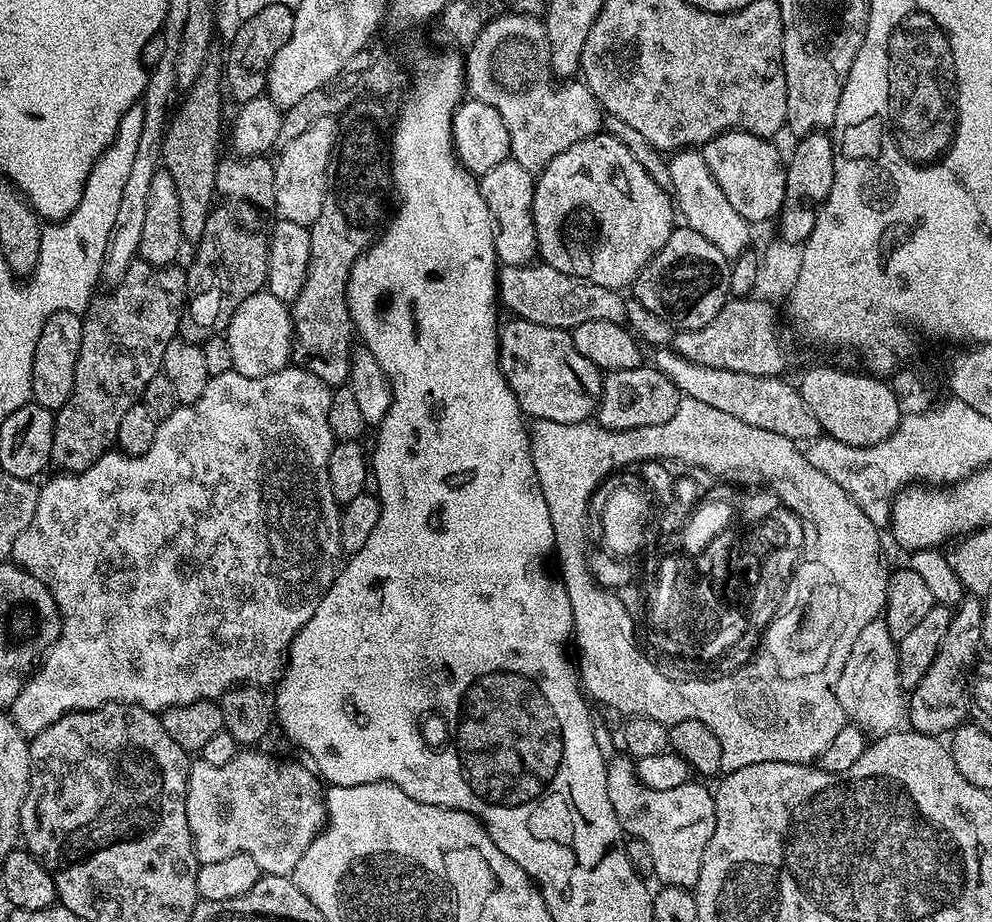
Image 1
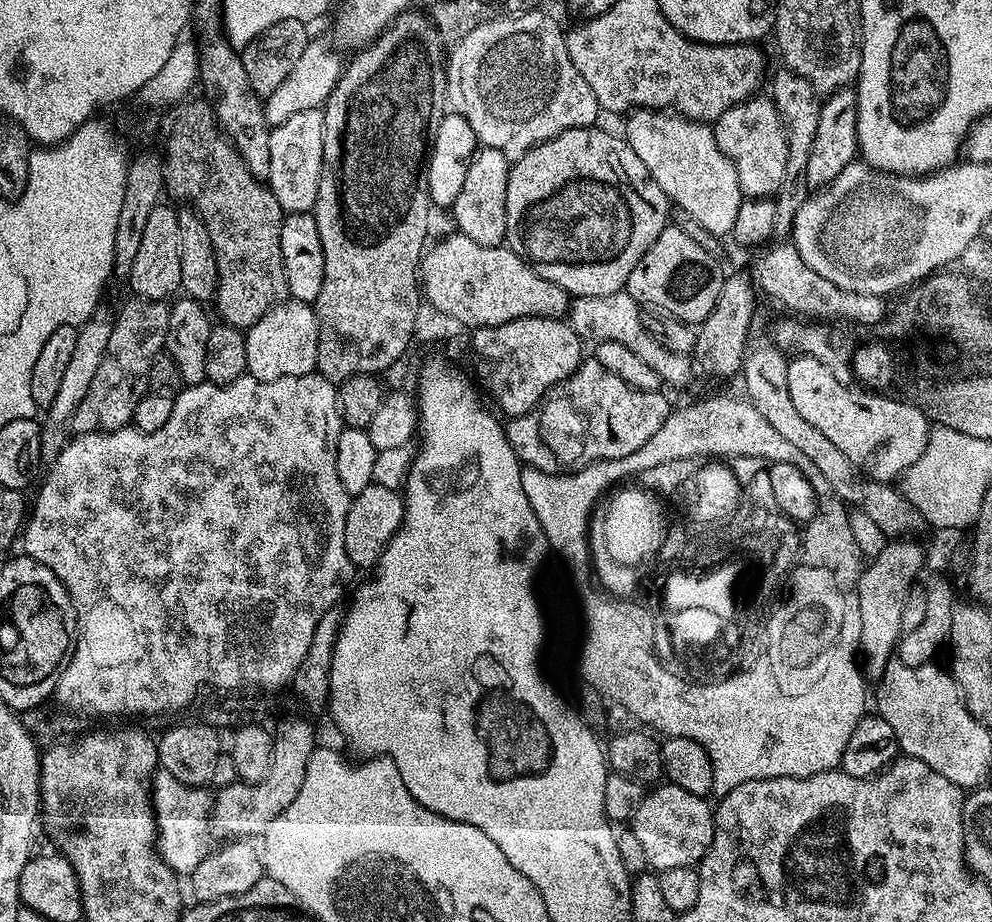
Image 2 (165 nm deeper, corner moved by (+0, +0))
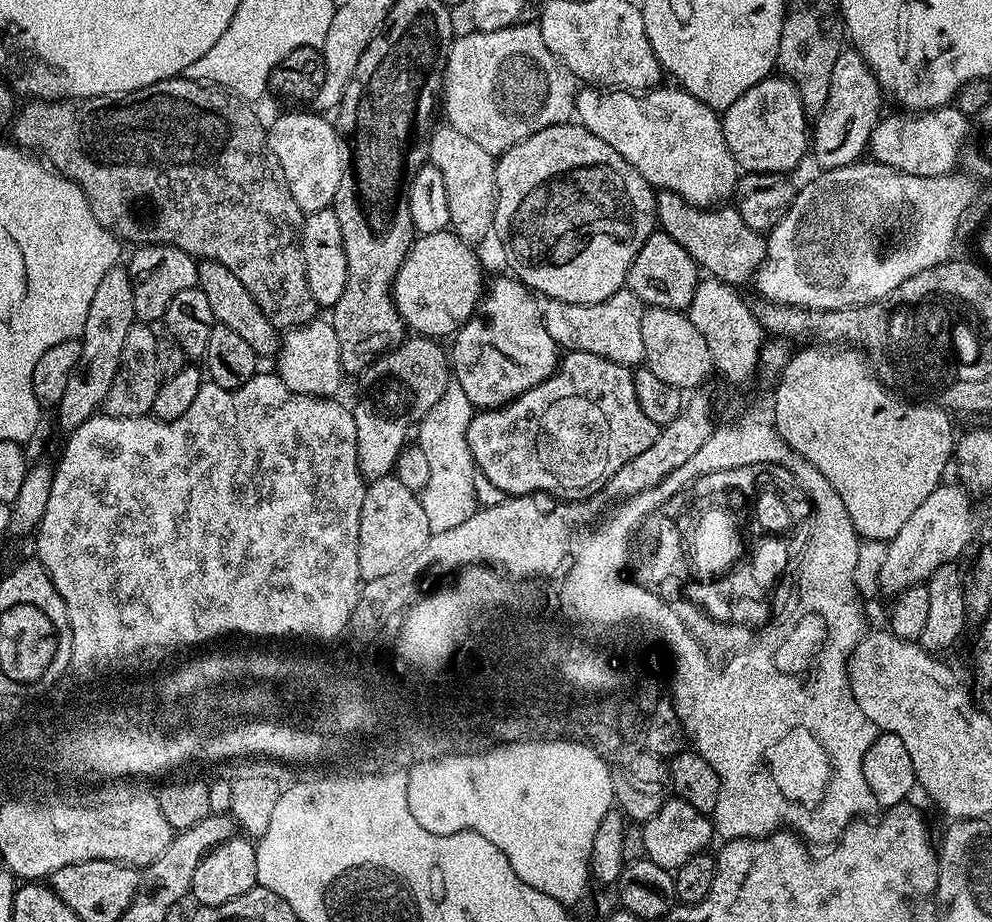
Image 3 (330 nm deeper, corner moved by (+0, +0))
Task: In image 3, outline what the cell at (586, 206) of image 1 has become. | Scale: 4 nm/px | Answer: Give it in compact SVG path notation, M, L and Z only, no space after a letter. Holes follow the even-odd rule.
M578 122L546 126L546 130L538 130L538 134L530 134L530 138L510 146L510 150L501 152L496 160L496 191L496 213L492 223L494 236L504 243L504 248L508 251L508 260L513 268L511 271L523 284L528 285L533 293L548 300L593 304L621 291L625 287L628 271L638 250L642 250L646 238L650 238L650 234L658 228L656 192L652 185L646 182L646 178L642 178L642 174L638 174L638 170L634 170L634 166L630 166L630 162L626 162L626 158L622 158L622 154L618 154L618 150L614 150L614 146L606 146L602 138L590 134L590 130L586 130Z

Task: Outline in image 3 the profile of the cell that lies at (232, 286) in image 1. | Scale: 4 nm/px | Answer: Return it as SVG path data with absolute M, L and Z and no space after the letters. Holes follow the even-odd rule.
M178 75L145 88L119 92L117 96L82 96L67 100L32 98L25 104L28 105L21 112L19 109L15 113L10 125L10 133L12 132L13 136L11 139L19 147L39 154L61 176L73 180L82 190L94 218L98 218L98 222L102 222L102 226L107 232L111 232L117 241L129 240L132 246L169 244L190 253L194 258L222 262L222 266L226 266L226 270L231 270L238 278L238 282L242 282L242 286L250 290L254 302L258 302L258 306L272 319L277 329L287 330L298 324L308 324L317 315L318 306L314 302L314 294L310 292L310 282L306 282L306 262L300 249L302 213L298 202L294 202L294 194L290 194L286 174L282 174L282 166L278 166L278 158L274 158L274 150L268 144L266 124L256 117L256 112L252 109L255 107L249 101L226 91L225 88Z

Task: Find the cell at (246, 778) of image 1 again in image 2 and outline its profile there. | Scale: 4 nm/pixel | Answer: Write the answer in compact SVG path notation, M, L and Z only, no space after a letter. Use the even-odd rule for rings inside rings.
M157 771L150 789L150 799L156 813L156 831L158 833L158 851L160 857L177 874L190 874L213 851L214 833L212 831L212 802L209 789L178 782L174 774Z

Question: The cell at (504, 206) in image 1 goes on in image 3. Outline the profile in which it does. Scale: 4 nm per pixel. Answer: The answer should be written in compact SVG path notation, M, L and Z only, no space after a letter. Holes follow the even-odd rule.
M443 126L431 133L427 159L438 170L446 182L446 202L450 206L450 228L462 240L479 245L484 235L493 231L492 223L496 213L496 160L489 152L482 150L478 142L458 134L450 126Z

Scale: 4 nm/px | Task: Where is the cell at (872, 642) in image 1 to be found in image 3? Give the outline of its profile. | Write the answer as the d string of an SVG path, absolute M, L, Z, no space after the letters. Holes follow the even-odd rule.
M941 483L940 487L934 489L930 498L926 498L926 502L922 502L922 506L910 514L896 537L887 541L886 562L882 562L879 591L885 592L888 598L895 598L903 588L925 583L938 566L959 561L968 543L975 538L973 497L963 487L948 483Z

